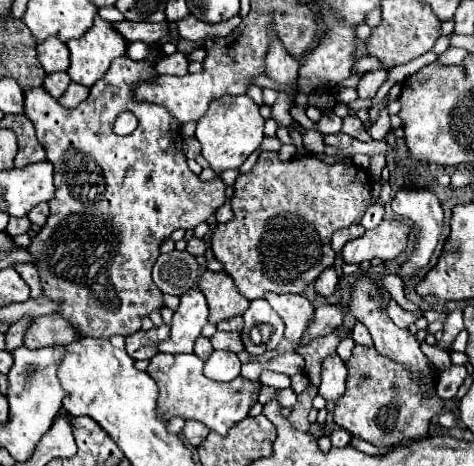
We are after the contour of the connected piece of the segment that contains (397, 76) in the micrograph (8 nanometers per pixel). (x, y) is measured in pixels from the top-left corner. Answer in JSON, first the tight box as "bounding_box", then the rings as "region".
{"bounding_box":[371,52,438,107],"region":[[[427,52],[424,55],[406,63],[394,67],[388,72],[387,81],[379,88],[377,95],[371,99],[371,107],[375,107],[390,91],[391,87],[397,82],[402,83],[416,73],[423,66],[433,63],[437,60],[438,55],[433,52]]]}

